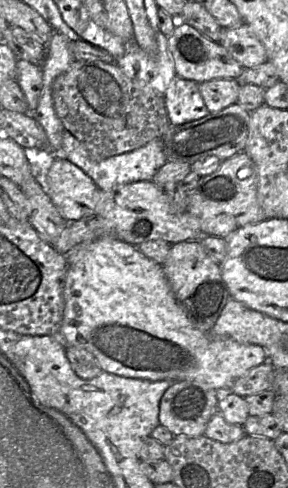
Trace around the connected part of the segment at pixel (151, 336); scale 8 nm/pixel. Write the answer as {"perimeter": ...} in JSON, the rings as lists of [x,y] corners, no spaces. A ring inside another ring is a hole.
{"perimeter":[[[104,236],[77,250],[71,250],[65,256],[64,309],[57,335],[66,346],[90,352],[103,372],[149,381],[198,382],[223,394],[229,392],[237,378],[268,360],[268,351],[262,346],[213,337],[198,329],[176,300],[163,265],[146,257],[137,246],[115,236]]]}

